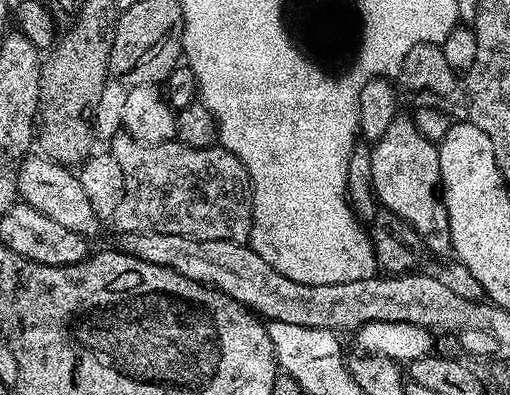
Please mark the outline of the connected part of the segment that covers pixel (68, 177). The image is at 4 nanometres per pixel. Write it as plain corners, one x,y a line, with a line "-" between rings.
30,154
19,163
18,168
20,170
16,172
17,195
31,208
46,214
66,229
74,230
84,239
92,240
99,234
102,218
91,206
84,184
69,167
54,163
42,154

